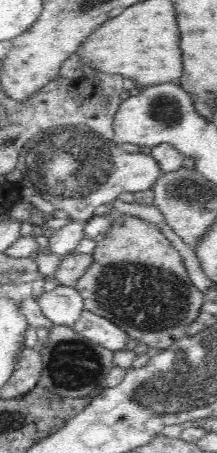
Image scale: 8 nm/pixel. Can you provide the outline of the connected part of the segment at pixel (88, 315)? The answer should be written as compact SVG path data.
M83 310L72 327L88 340L114 352L123 350L129 339L124 329L90 310Z

